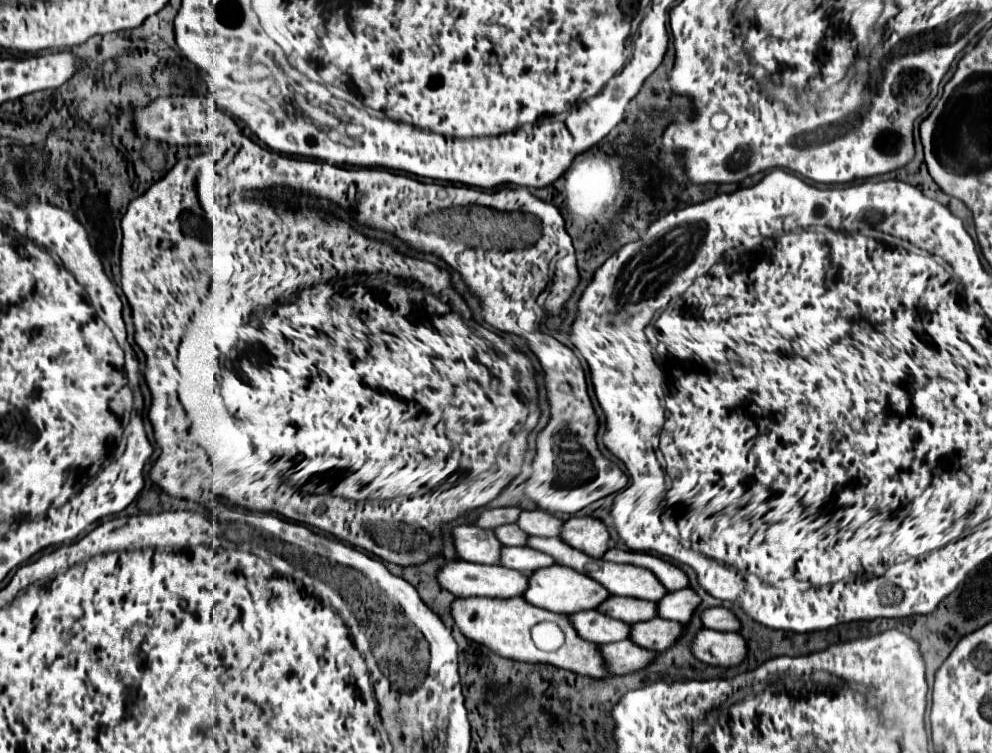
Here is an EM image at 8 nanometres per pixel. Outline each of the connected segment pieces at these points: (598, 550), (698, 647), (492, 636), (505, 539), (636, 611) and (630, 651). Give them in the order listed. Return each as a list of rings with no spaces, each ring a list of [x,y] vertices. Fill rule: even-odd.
[[[570,517],[564,523],[560,537],[590,557],[602,557],[608,551],[610,541],[606,525],[594,517]]]
[[[702,629],[692,641],[692,653],[708,665],[736,667],[744,661],[746,643],[740,633]]]
[[[466,597],[466,599],[456,599],[452,603],[452,617],[460,631],[474,643],[486,645],[494,653],[514,659],[514,661],[526,661],[526,663],[548,663],[554,667],[562,667],[568,671],[576,671],[578,675],[588,675],[592,679],[602,679],[610,677],[608,671],[604,671],[604,663],[600,663],[600,653],[596,651],[596,643],[588,643],[586,639],[580,639],[576,635],[576,629],[568,623],[566,615],[550,613],[540,607],[532,607],[524,597],[514,597],[514,599],[490,599],[490,597]]]
[[[516,523],[514,525],[502,525],[502,527],[494,529],[494,533],[504,545],[524,545],[524,539],[530,537],[524,531],[520,531],[520,527]]]
[[[608,597],[598,611],[620,619],[624,623],[640,623],[656,617],[656,603],[654,601],[644,601],[644,599],[634,599],[634,597]]]
[[[628,639],[600,645],[600,651],[612,675],[626,675],[628,671],[640,671],[648,667],[648,663],[652,663],[652,659],[656,659],[658,655],[656,651],[644,651],[642,647],[636,647],[636,643],[628,643]]]

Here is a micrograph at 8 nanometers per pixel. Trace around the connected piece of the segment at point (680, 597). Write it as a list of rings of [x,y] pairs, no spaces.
[[[690,587],[680,589],[680,591],[672,591],[664,599],[660,599],[658,615],[662,619],[672,619],[672,621],[678,621],[678,623],[686,625],[692,619],[694,611],[700,603],[702,603],[700,595]]]

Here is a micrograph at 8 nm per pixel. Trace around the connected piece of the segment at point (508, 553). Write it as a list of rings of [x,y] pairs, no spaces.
[[[504,547],[500,563],[508,569],[516,569],[524,575],[530,575],[532,571],[554,565],[556,561],[542,551],[532,551],[532,547]]]

